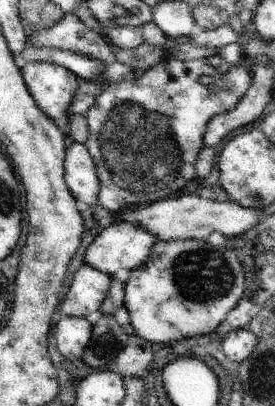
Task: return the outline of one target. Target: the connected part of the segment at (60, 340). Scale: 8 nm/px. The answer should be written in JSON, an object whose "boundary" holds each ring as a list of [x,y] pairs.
{"boundary":[[[62,317],[54,328],[58,350],[74,362],[80,360],[90,342],[93,324],[85,318]]]}

